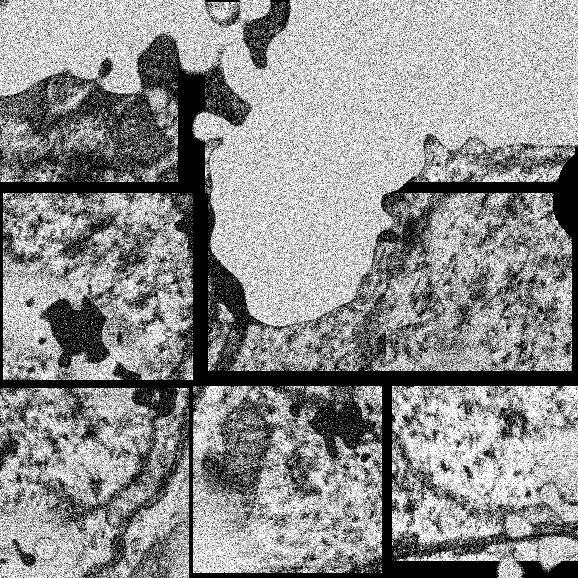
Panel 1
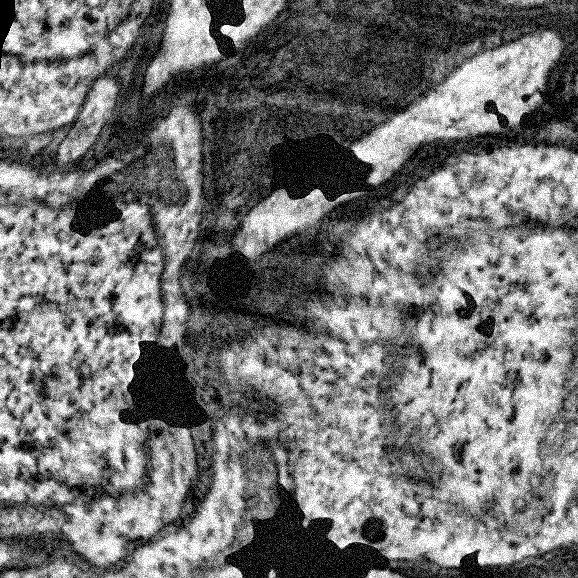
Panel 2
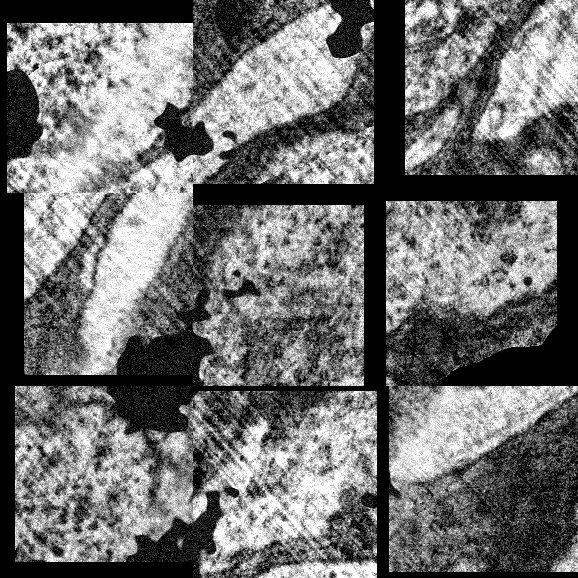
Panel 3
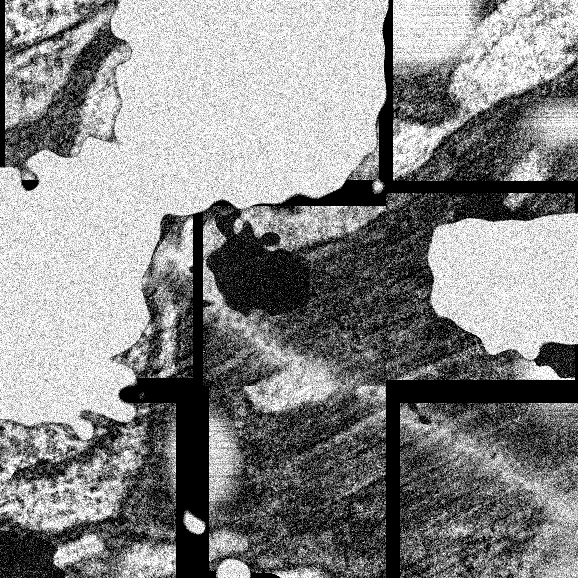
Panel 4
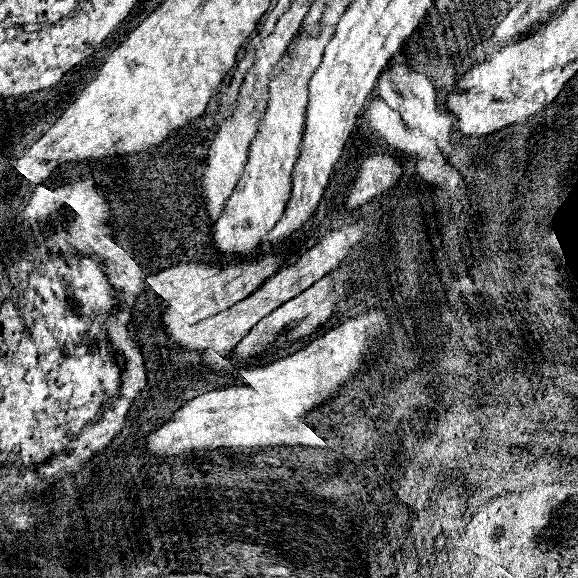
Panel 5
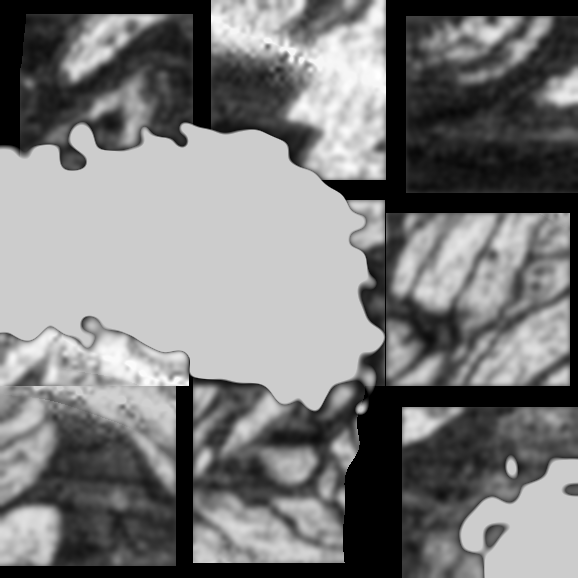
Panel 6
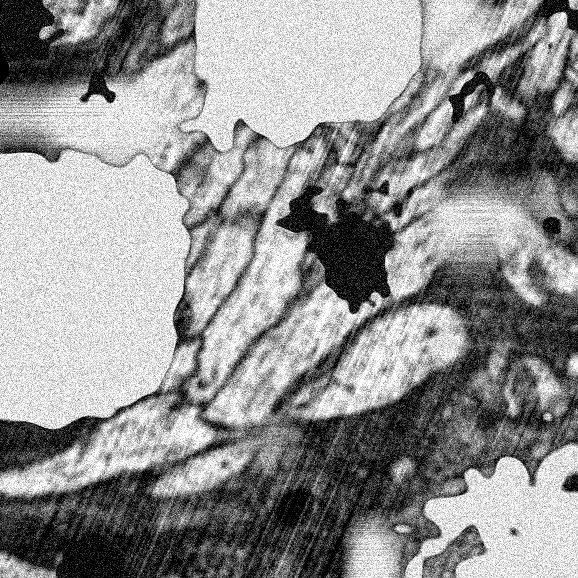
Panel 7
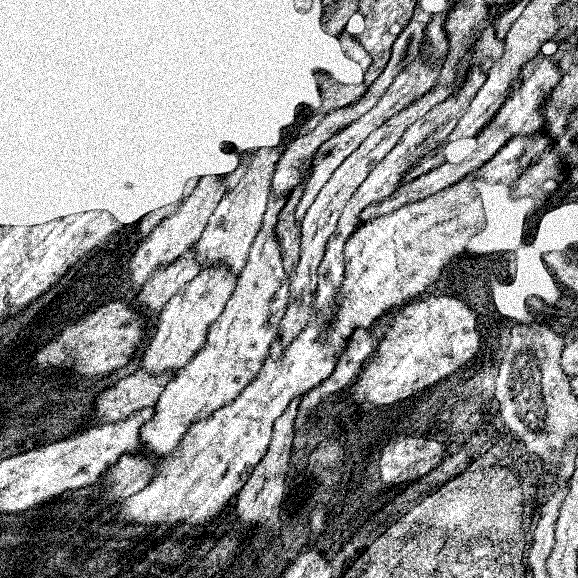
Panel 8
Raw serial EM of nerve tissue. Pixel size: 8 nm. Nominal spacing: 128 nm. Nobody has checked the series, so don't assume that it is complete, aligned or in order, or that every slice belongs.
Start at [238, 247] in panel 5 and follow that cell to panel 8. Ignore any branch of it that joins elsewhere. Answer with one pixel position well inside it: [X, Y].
[184, 323]

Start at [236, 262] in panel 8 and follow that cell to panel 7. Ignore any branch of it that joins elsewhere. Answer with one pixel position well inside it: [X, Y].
[266, 162]

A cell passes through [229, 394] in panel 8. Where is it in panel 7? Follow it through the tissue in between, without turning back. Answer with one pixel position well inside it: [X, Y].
[271, 282]

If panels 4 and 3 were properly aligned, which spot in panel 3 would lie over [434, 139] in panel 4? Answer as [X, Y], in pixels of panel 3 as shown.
[214, 166]

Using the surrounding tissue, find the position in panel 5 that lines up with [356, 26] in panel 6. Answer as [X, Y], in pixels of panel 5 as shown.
[172, 22]

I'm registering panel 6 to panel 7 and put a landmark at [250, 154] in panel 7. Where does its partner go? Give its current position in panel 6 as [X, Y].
[57, 352]

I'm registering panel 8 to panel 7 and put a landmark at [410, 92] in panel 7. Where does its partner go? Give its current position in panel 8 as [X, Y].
[429, 71]

